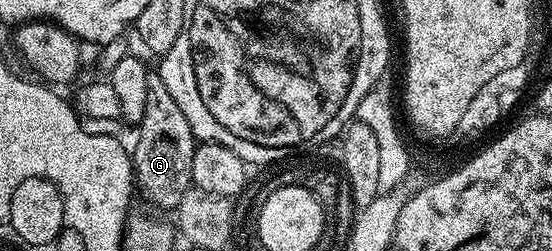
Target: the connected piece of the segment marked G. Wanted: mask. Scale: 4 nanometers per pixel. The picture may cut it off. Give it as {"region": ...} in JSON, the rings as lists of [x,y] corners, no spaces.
{"region":[[[155,69],[147,75],[146,110],[137,129],[139,137],[131,149],[136,186],[140,194],[142,191],[146,199],[155,205],[154,208],[176,210],[183,195],[193,187],[192,160],[197,140],[186,115],[172,98],[160,72]]]}

